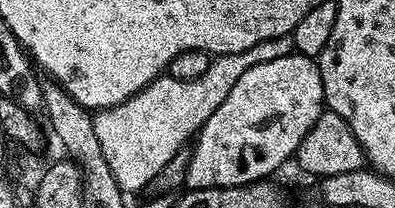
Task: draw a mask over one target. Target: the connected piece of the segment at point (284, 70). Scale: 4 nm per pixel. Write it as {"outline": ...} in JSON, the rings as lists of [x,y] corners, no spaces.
{"outline":[[[292,50],[285,58],[273,58],[273,62],[255,64],[241,78],[237,78],[237,86],[229,90],[229,98],[213,110],[209,122],[193,141],[191,161],[185,181],[188,189],[205,186],[241,186],[251,184],[255,180],[266,180],[274,177],[275,171],[294,157],[299,151],[305,134],[317,122],[317,118],[325,111],[323,99],[323,83],[318,63],[310,56],[300,56]]]}

